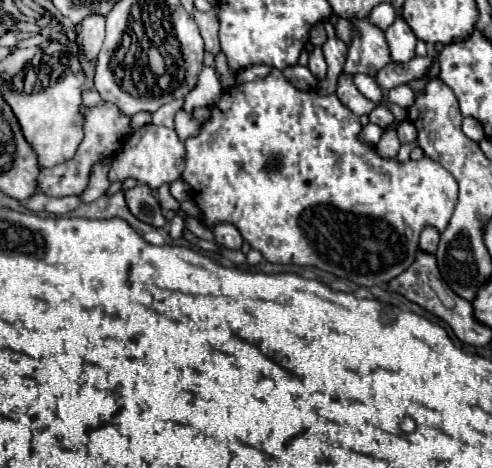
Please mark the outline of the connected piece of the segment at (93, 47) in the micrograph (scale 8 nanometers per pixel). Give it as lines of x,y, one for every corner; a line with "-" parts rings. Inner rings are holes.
86,16
80,24
80,44
82,44
82,52
86,54
86,58
96,60
102,40
104,40
104,16

